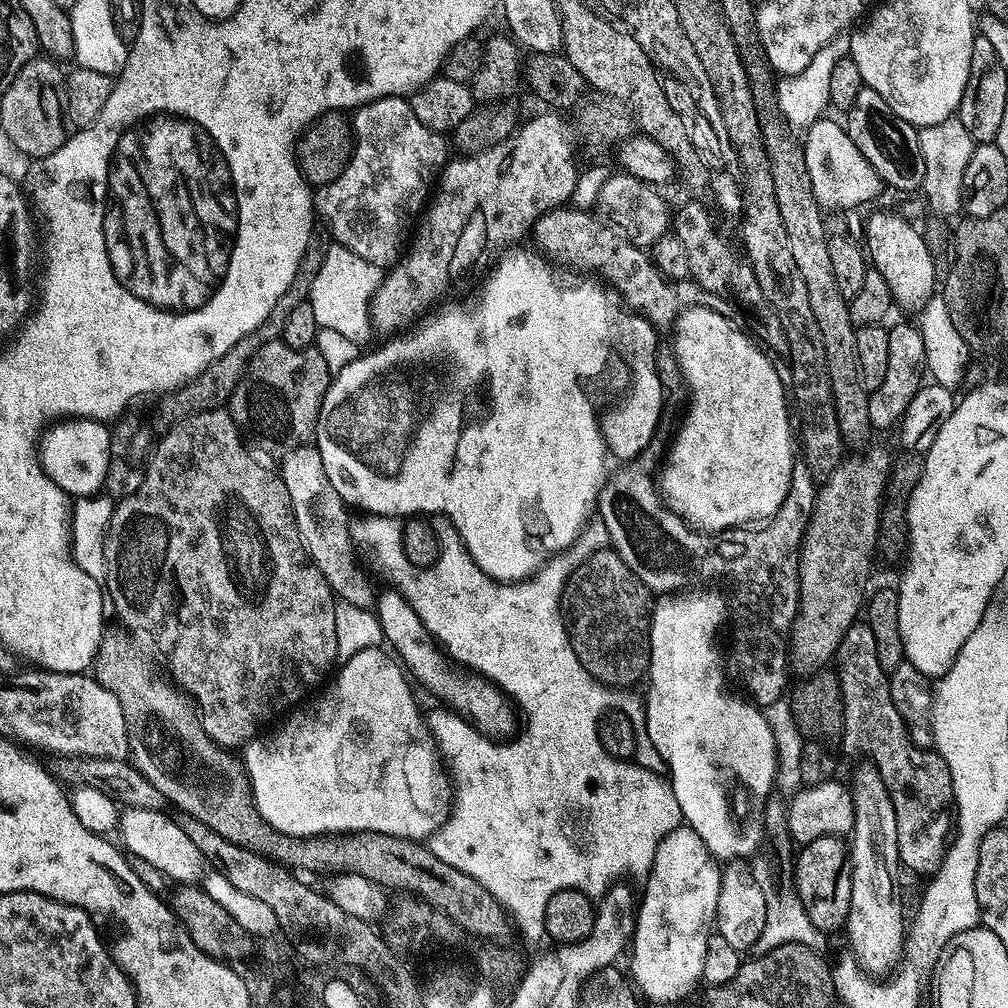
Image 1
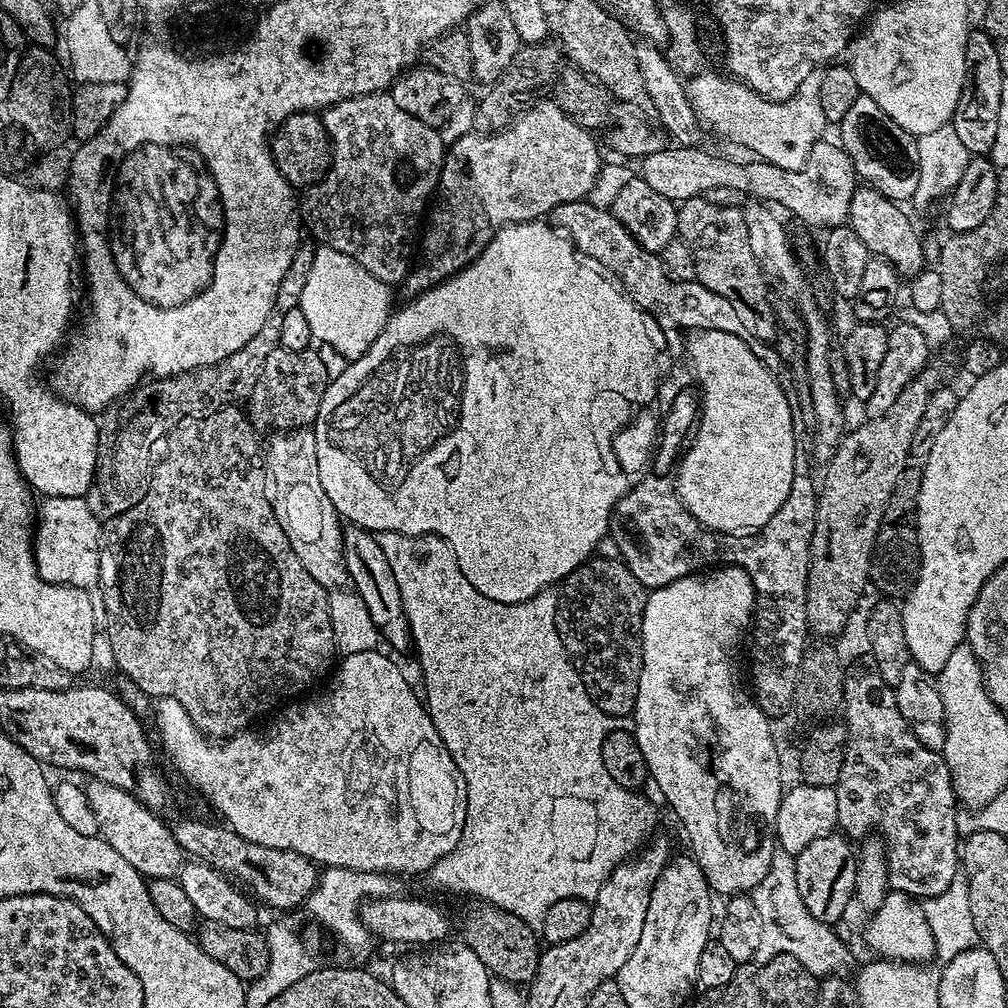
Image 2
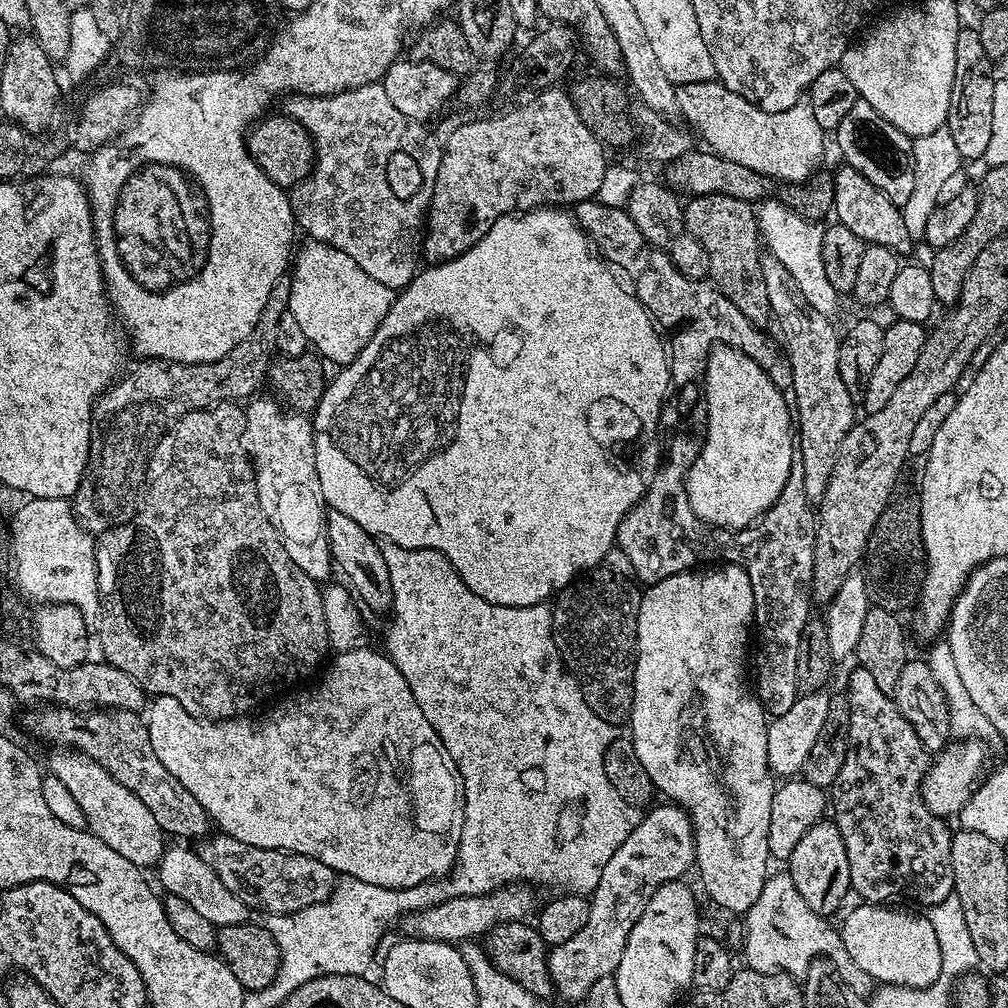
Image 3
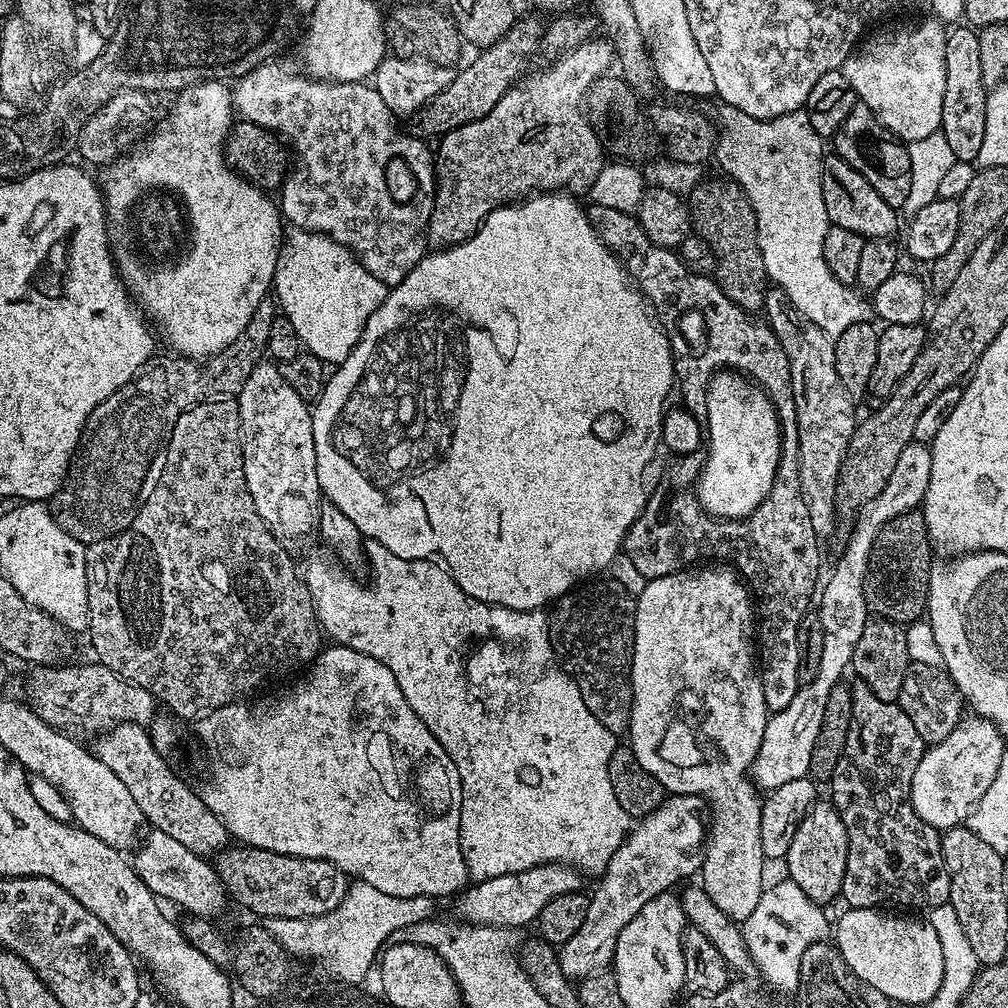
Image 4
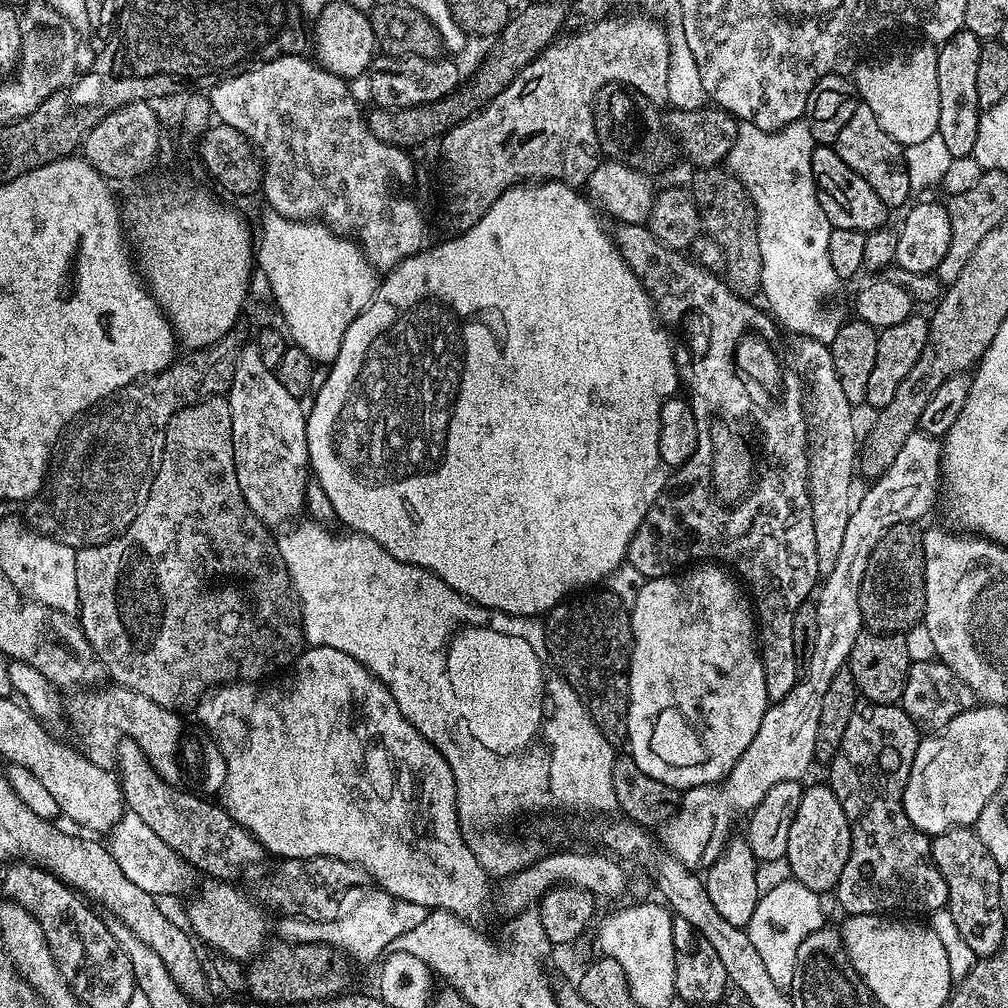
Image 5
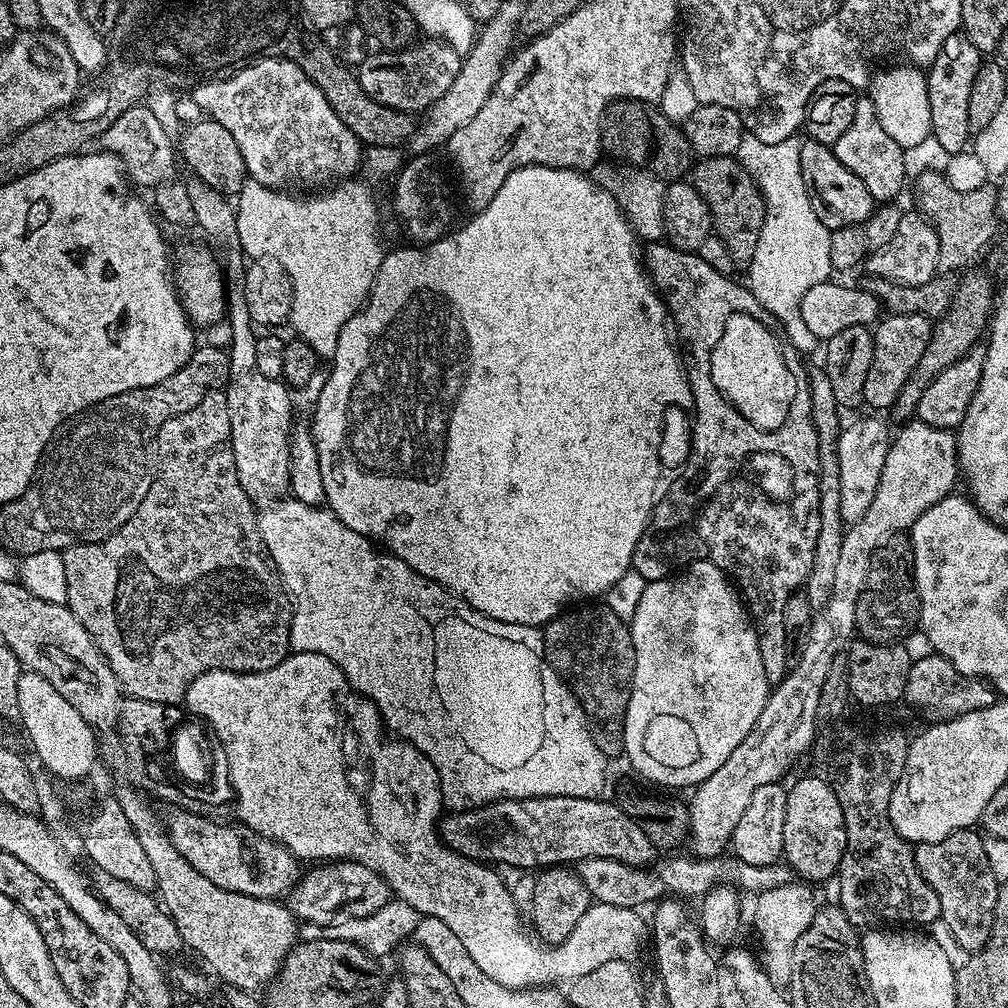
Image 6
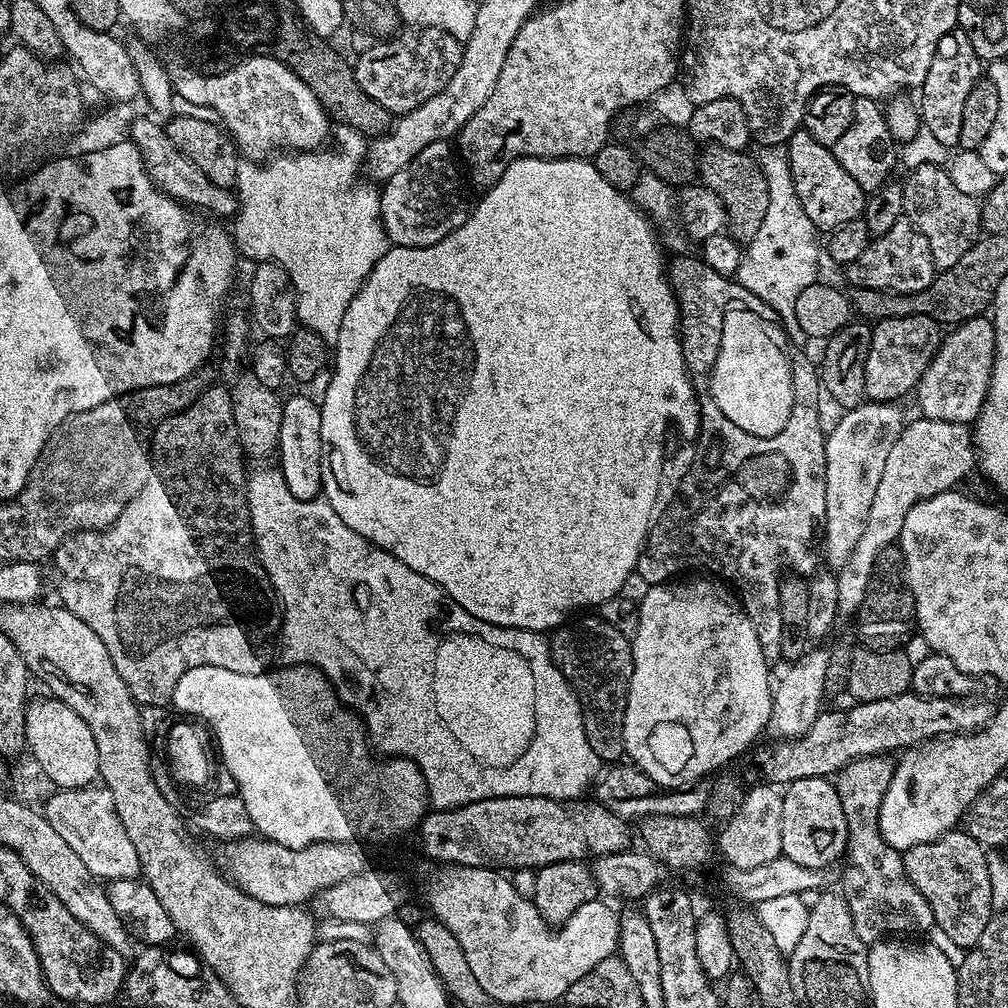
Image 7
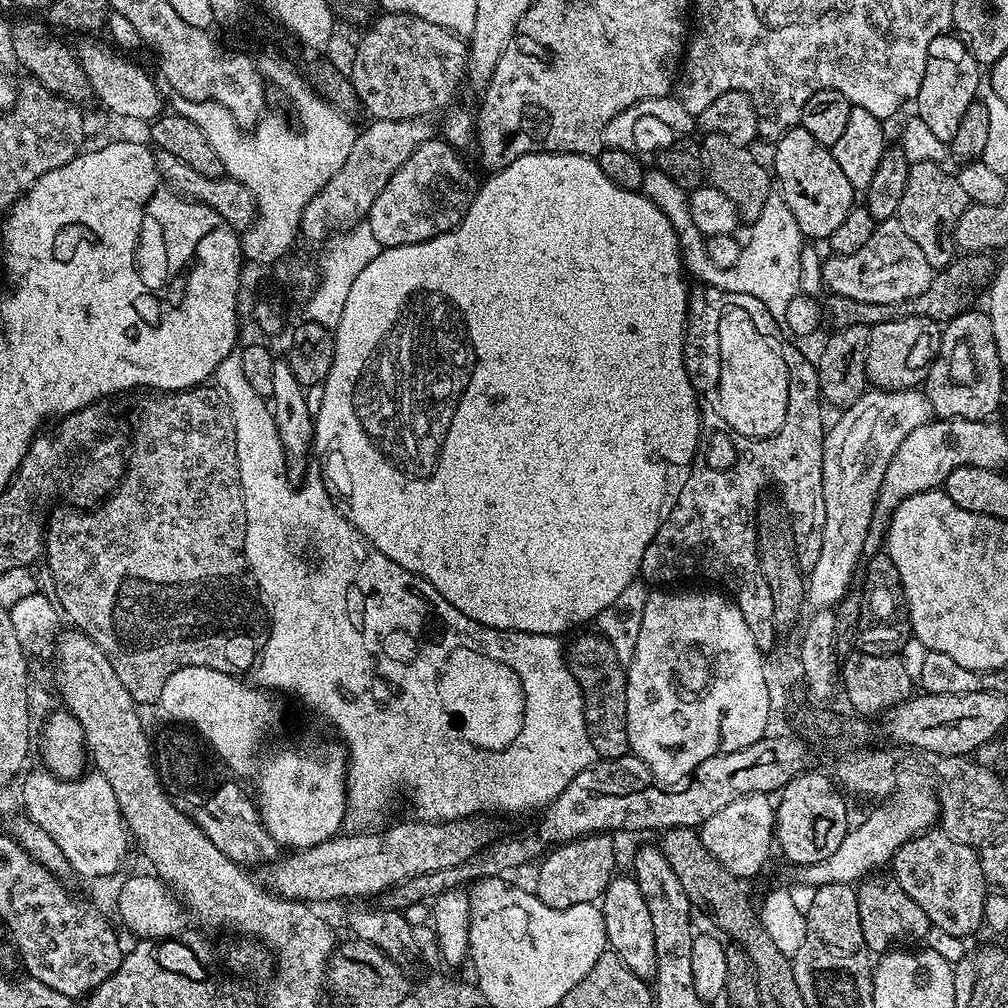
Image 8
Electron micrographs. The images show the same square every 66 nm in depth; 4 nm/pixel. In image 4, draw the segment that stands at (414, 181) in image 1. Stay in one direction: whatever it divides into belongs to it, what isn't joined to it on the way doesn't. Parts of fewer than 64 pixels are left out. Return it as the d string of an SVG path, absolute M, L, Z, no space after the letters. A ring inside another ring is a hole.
M271 63L262 64L262 65L260 65L260 67L254 69L254 71L246 73L246 75L240 77L239 80L235 81L235 84L234 84L234 108L235 108L235 111L237 113L239 113L239 115L240 115L240 112L242 115L244 115L241 117L243 117L243 119L245 121L247 121L247 123L257 124L258 126L262 126L263 128L268 128L269 130L271 130L271 132L279 134L281 137L284 137L286 140L287 140L287 138L292 140L293 145L291 144L291 147L294 149L294 152L295 152L294 147L296 147L296 152L298 155L300 155L300 165L298 165L297 168L295 165L294 171L291 173L291 175L289 175L287 177L287 179L285 179L282 187L279 189L279 192L278 192L278 207L282 213L283 219L285 221L287 221L287 223L289 225L291 225L290 223L292 223L293 225L291 227L293 229L296 229L296 230L299 230L302 232L316 232L320 236L328 236L334 242L338 242L342 246L346 246L347 248L350 249L350 251L352 253L354 253L354 255L356 255L356 259L360 261L360 264L366 270L370 270L370 274L374 274L374 278L378 278L384 284L391 286L393 284L397 284L398 282L402 282L402 278L406 278L406 274L410 274L410 270L414 270L414 266L417 264L417 262L419 260L421 260L421 258L423 258L423 256L425 256L426 253L429 251L429 247L428 247L428 223L430 222L430 214L432 213L432 197L436 195L436 166L434 163L433 149L431 147L427 148L427 146L424 145L427 143L425 143L425 141L423 139L421 139L421 137L411 135L407 131L405 131L405 129L403 127L401 127L401 125L400 125L401 129L399 128L398 125L396 125L396 123L398 123L398 117L397 117L396 113L394 113L390 110L390 106L386 106L386 102L382 102L382 94L378 94L378 90L371 83L357 82L354 84L333 84L333 83L326 81L326 80L311 79L307 75L304 75L304 74L301 74L301 76L291 76L290 73L283 72L283 70L280 68L272 68L272 67L273 67L273 65ZM395 156L401 156L402 159L404 159L408 162L409 166L412 167L413 176L416 178L417 182L420 183L420 185L418 185L416 188L416 192L420 196L414 197L413 200L396 200L395 194L392 193L391 186L388 185L388 167L391 166L392 159L394 159Z

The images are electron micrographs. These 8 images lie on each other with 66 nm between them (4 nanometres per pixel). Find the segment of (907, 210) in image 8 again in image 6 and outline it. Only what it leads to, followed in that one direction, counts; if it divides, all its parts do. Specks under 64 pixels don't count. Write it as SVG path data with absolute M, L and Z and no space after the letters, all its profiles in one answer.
M921 172L915 177L916 204L919 215L929 220L938 234L938 269L944 274L959 273L959 268L964 268L988 244L988 224L997 223L996 214L996 188L985 186L980 189L967 191L954 190L947 182L944 172Z

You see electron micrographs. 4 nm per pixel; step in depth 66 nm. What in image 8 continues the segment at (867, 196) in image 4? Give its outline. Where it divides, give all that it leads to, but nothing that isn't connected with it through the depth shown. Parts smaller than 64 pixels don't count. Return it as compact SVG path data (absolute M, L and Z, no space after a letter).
M797 126L788 129L775 141L774 148L776 153L772 156L770 168L778 185L778 195L784 199L786 206L790 206L790 214L794 214L794 222L798 222L804 237L809 241L827 241L834 230L842 226L846 214L850 214L854 206L850 178L846 178L838 162L834 162L831 147L818 142L818 138L805 128Z

